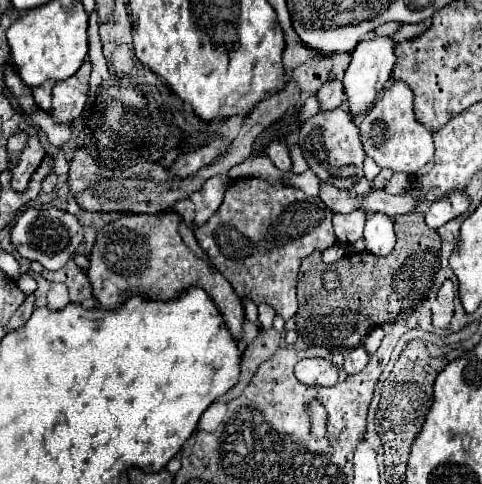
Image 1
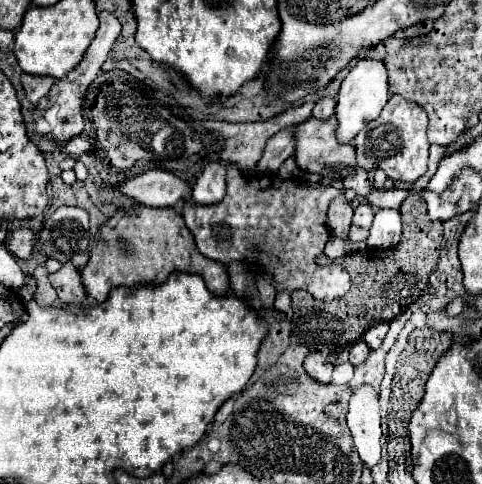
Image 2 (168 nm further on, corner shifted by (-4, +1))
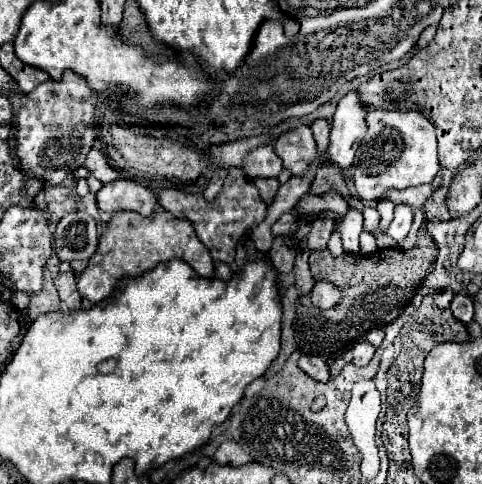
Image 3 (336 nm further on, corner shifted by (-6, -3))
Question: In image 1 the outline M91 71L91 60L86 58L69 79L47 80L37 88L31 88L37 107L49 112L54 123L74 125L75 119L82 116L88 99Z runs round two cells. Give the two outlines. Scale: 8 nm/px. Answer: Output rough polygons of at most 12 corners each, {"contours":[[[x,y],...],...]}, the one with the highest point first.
{"contours":[[[91,60],[56,81],[49,114],[57,124],[82,116],[88,99]],[[47,80],[31,94],[37,107],[49,112],[55,80]]]}

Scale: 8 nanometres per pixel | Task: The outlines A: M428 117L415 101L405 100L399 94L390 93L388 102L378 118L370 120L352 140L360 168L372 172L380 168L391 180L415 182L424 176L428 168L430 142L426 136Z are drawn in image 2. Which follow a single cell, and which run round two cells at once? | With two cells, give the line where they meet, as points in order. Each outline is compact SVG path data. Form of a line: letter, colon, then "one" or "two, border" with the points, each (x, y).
A: one

